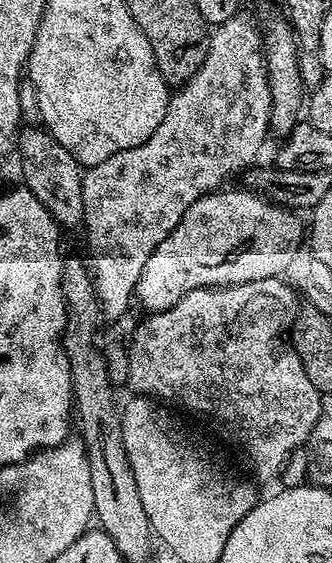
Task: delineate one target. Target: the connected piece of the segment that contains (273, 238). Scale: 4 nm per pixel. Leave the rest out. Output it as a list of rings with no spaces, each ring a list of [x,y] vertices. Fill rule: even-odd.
[[[230,190],[209,192],[207,196],[201,196],[196,202],[192,202],[192,206],[188,206],[184,218],[180,218],[176,230],[172,230],[172,234],[168,234],[168,238],[164,238],[164,242],[160,242],[160,246],[156,246],[156,250],[152,250],[152,258],[148,258],[148,262],[144,262],[144,270],[138,279],[136,300],[137,303],[140,302],[146,307],[145,311],[147,313],[163,312],[169,308],[174,308],[176,302],[180,302],[180,298],[184,298],[184,294],[192,294],[192,290],[200,290],[201,288],[227,288],[230,284],[260,282],[264,278],[272,278],[273,276],[279,278],[285,277],[288,266],[291,265],[291,259],[295,257],[298,248],[303,247],[304,244],[304,224],[298,221],[299,213],[289,208],[283,208],[281,204],[273,204],[265,196],[253,190],[241,190],[242,192],[226,191]]]

